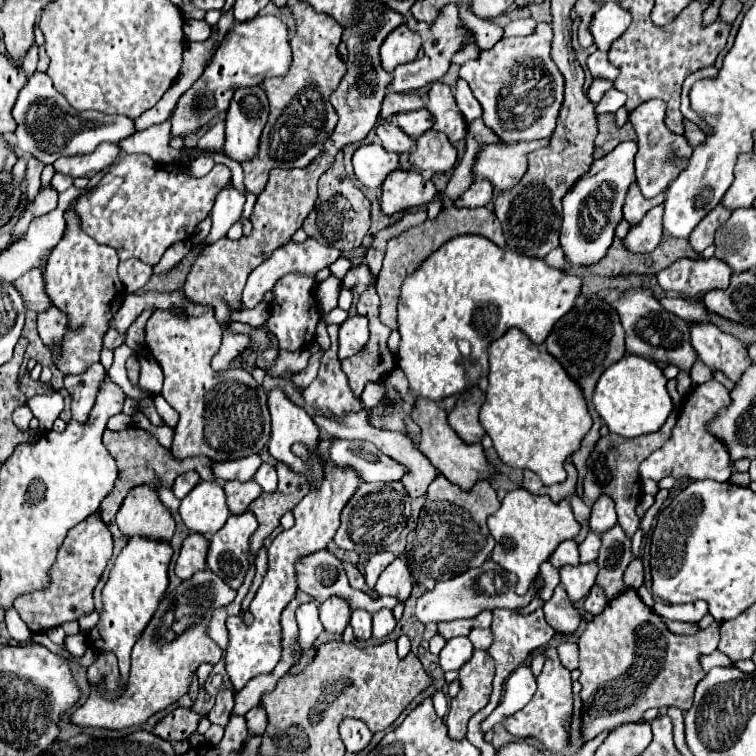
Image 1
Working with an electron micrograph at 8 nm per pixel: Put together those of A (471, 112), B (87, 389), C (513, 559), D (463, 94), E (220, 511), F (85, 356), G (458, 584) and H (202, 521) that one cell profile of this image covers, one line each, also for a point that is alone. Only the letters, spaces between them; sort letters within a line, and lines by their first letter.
A D
B
C
E H
F
G

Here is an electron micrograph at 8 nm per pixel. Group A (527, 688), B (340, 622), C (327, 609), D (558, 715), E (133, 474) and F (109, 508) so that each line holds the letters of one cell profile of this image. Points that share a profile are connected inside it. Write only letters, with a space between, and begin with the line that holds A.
A
B C
D
E F

